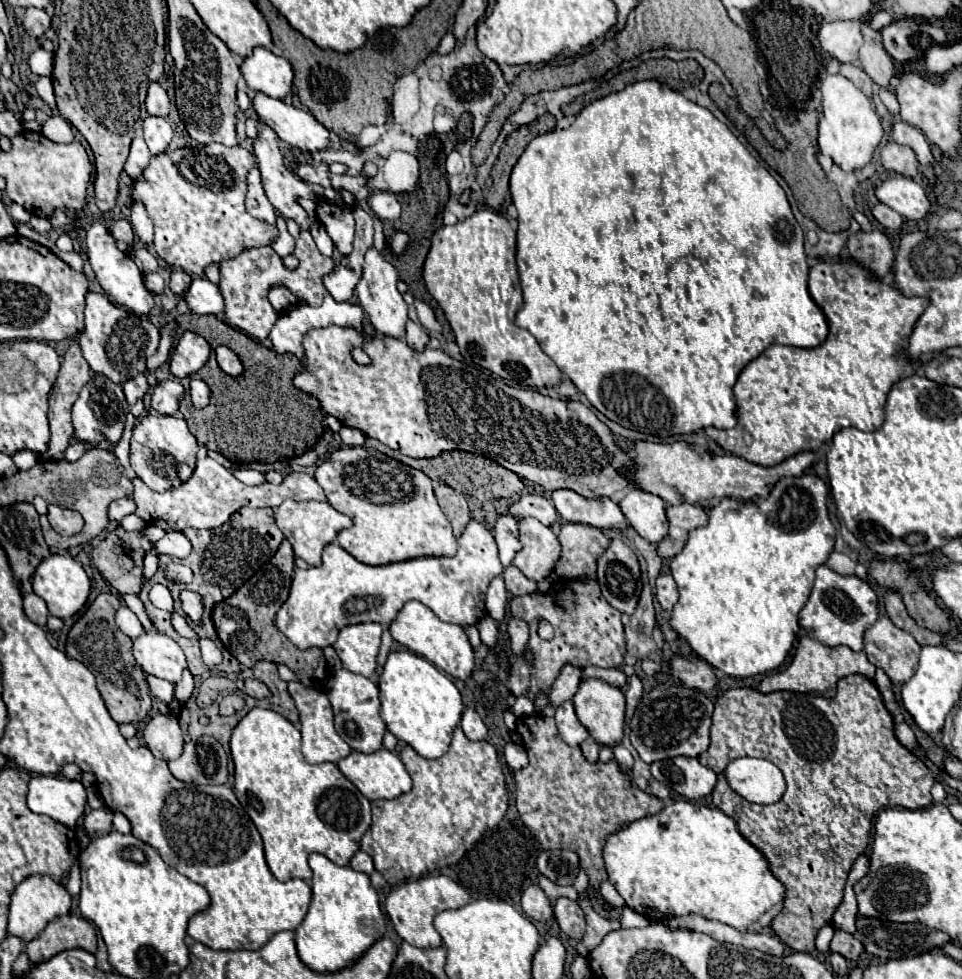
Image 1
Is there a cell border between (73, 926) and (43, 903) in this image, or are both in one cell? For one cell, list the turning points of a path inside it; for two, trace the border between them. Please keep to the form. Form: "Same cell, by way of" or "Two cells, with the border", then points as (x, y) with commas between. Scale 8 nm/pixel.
Two cells, with the border (27, 942), (36, 939), (43, 932), (47, 923), (61, 915), (68, 915), (73, 911)

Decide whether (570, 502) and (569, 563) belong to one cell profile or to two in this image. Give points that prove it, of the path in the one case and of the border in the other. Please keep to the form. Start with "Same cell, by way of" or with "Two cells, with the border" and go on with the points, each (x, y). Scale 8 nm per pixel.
Two cells, with the border (561, 521), (584, 523), (587, 525), (591, 525), (591, 527), (602, 529), (606, 532)

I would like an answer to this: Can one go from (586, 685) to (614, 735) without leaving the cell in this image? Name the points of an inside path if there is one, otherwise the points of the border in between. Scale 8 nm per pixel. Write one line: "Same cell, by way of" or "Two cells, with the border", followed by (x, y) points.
Same cell, by way of (612, 715)

